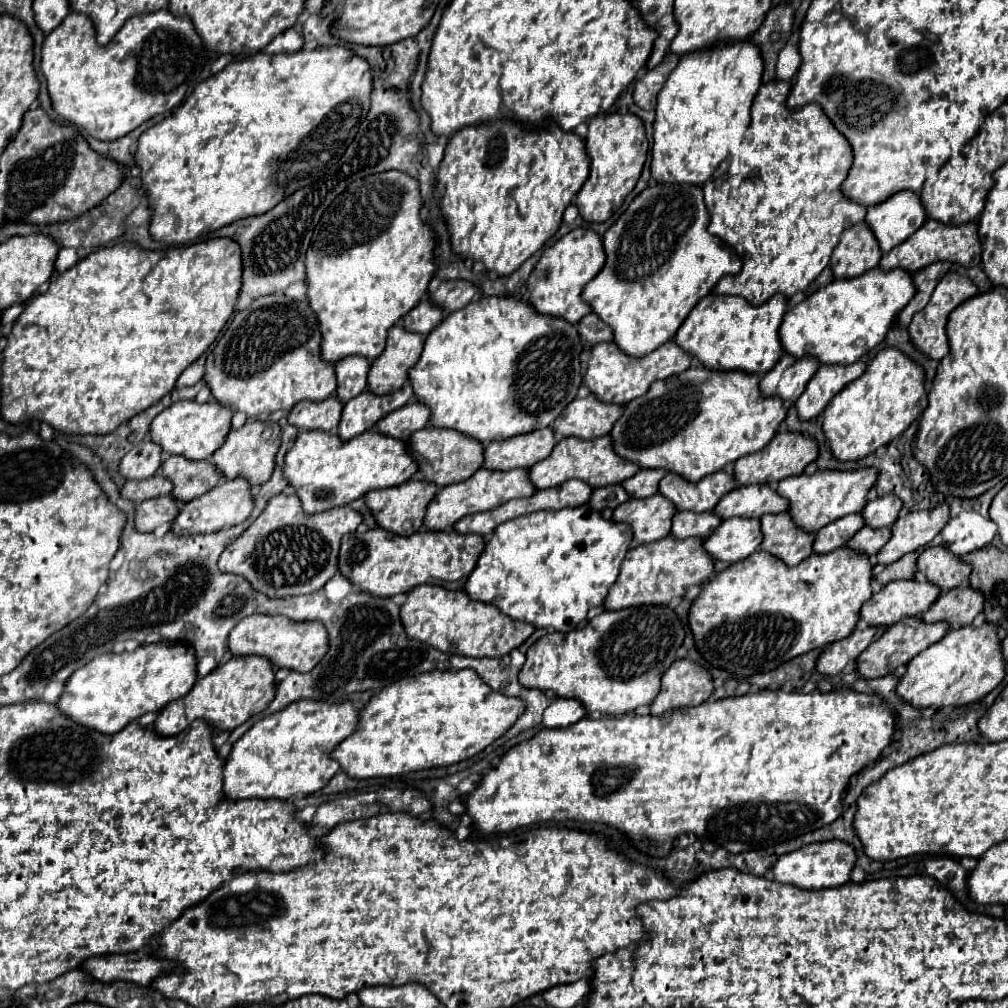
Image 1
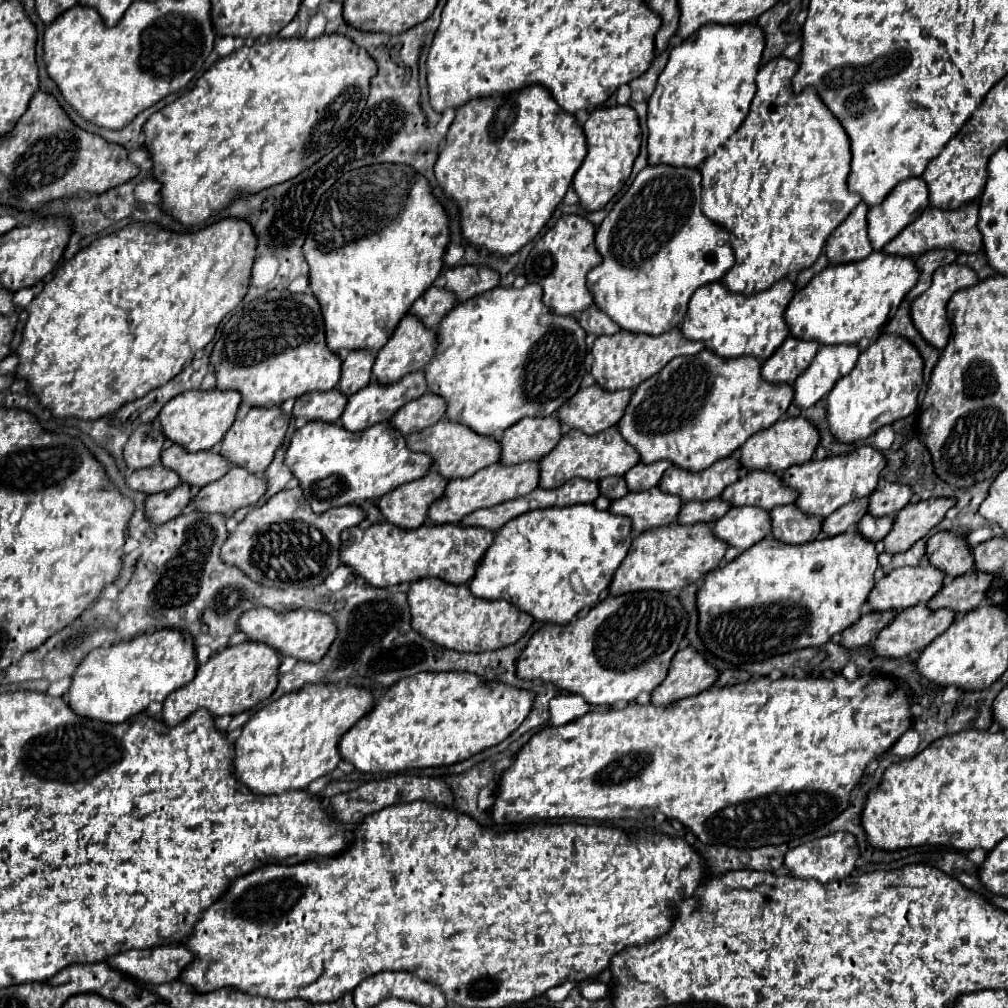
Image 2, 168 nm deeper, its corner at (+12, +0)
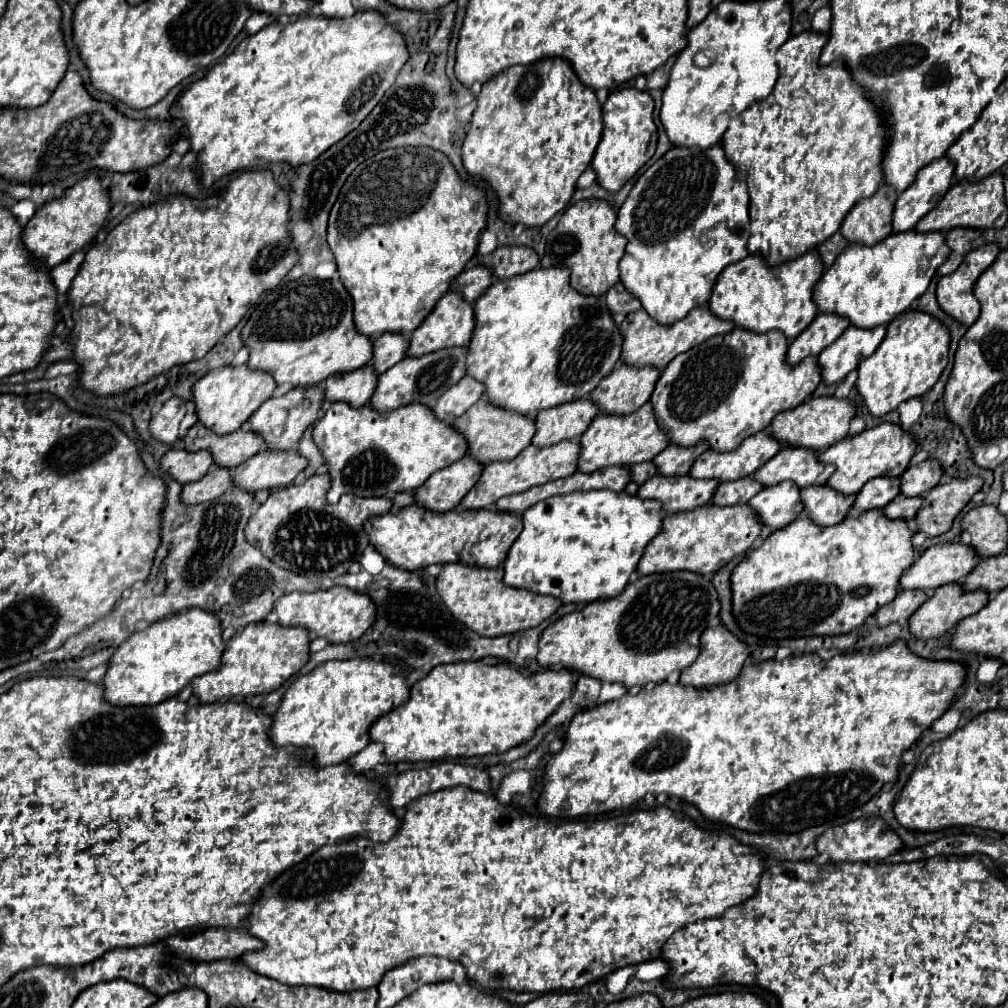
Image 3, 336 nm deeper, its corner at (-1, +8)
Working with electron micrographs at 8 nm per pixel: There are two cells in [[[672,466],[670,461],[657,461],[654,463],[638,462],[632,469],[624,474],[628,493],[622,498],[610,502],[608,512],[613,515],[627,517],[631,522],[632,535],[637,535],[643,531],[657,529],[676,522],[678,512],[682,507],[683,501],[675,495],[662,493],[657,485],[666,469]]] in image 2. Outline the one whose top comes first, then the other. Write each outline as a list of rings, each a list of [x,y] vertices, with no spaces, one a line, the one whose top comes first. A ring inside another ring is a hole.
[[[657,461],[654,463],[638,462],[632,469],[624,474],[626,487],[629,492],[641,492],[653,489],[659,484],[663,473],[672,466],[670,461]]]
[[[656,486],[648,491],[628,492],[624,497],[611,501],[608,512],[630,519],[632,535],[637,535],[643,531],[661,528],[676,522],[682,504],[683,501],[679,497],[662,493]]]

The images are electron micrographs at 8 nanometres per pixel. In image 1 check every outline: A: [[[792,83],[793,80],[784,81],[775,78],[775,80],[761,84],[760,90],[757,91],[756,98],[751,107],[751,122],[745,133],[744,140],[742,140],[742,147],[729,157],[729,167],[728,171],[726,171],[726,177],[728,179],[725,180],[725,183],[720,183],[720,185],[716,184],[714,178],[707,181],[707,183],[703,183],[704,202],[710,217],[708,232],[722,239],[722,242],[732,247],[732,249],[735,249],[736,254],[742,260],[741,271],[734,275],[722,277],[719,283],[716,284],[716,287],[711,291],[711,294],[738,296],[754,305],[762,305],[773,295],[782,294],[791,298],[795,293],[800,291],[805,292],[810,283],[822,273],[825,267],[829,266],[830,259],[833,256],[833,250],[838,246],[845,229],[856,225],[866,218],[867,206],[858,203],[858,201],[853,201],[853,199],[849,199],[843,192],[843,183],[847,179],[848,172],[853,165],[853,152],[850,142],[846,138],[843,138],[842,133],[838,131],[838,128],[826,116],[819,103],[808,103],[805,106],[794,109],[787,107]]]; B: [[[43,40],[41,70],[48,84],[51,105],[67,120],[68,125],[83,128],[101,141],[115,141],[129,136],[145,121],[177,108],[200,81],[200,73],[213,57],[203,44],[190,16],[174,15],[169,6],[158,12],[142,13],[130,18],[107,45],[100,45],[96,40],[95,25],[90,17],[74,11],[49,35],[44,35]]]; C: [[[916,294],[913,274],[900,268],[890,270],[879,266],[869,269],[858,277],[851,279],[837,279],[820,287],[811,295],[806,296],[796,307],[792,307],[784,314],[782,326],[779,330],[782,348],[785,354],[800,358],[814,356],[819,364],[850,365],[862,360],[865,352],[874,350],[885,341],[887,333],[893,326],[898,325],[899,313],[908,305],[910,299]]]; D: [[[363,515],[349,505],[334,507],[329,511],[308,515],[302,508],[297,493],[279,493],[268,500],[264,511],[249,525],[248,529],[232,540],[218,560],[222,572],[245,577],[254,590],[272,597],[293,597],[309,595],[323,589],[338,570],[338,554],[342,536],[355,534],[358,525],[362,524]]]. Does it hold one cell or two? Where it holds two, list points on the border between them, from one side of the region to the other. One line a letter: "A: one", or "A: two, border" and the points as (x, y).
A: one
B: one
C: one
D: one

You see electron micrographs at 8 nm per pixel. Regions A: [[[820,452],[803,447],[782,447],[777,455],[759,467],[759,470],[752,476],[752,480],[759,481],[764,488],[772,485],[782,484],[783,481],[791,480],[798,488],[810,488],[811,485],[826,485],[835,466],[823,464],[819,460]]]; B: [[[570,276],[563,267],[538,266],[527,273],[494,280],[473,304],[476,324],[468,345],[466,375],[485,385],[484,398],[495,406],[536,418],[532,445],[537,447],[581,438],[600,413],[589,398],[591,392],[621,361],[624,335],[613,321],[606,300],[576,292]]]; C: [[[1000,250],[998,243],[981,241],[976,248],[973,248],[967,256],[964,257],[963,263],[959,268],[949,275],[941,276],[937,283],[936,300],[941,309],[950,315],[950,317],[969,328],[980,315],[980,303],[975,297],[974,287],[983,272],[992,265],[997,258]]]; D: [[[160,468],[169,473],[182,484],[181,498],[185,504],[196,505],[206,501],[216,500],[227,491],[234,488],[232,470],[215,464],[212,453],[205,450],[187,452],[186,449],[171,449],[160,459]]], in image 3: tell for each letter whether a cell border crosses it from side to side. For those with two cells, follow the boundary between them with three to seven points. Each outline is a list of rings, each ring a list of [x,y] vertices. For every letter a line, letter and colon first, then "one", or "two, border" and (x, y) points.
A: one
B: two, border (588, 397), (576, 398), (550, 406), (542, 410), (536, 417)
C: one
D: two, border (215, 464), (197, 480), (182, 485)

